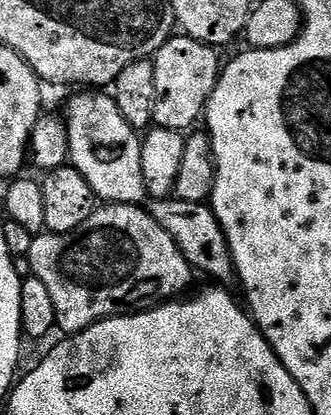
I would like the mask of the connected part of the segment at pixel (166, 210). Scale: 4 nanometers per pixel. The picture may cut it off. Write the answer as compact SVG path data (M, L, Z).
M174 197L152 198L146 202L145 208L150 216L169 232L170 237L177 243L178 249L185 255L186 261L190 263L192 270L207 273L216 280L214 281L216 284L223 287L236 284L238 277L232 261L232 253L229 251L228 240L225 239L225 233L221 231L216 216L206 202L188 203Z

